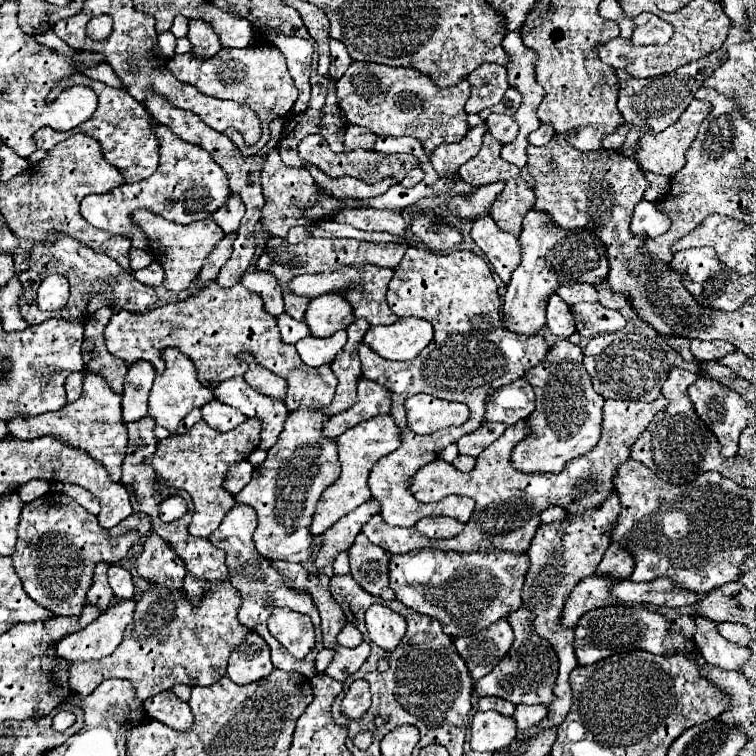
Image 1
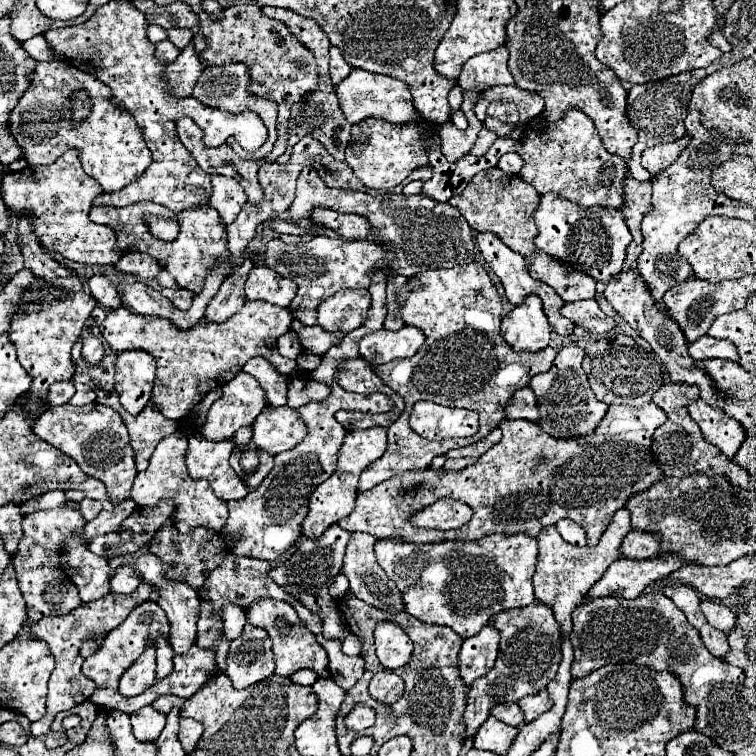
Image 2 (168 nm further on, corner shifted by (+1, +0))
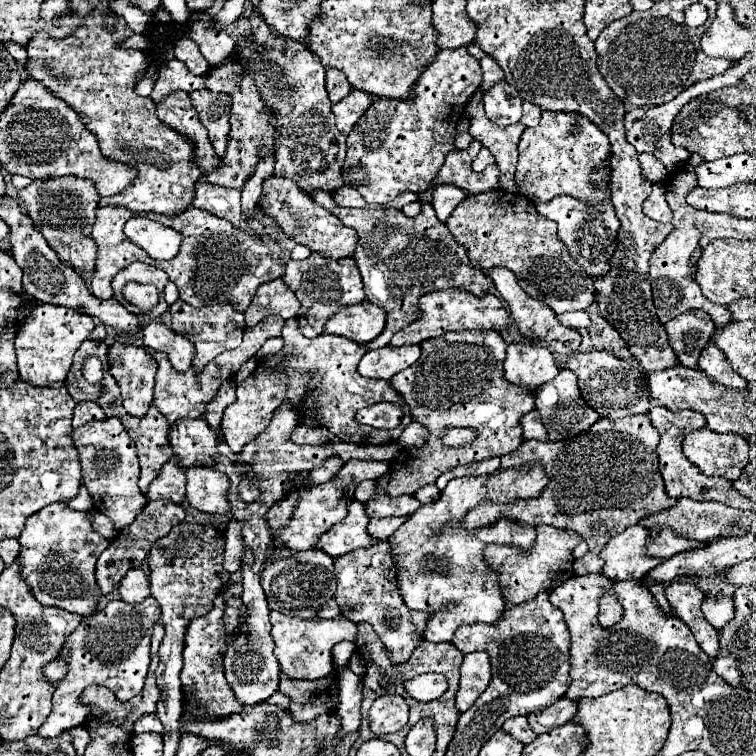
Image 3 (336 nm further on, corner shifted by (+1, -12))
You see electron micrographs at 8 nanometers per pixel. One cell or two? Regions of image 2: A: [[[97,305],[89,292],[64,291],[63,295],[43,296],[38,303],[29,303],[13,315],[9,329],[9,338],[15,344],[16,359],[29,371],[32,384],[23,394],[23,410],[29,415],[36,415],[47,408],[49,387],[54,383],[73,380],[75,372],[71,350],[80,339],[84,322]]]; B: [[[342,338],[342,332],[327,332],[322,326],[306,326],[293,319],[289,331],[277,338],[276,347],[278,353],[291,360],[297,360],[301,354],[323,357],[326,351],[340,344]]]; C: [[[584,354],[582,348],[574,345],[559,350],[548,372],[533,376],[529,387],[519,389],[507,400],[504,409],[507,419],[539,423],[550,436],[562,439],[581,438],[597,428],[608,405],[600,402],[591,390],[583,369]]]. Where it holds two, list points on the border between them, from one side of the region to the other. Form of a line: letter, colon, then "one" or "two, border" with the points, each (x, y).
A: one
B: two, border (291, 327), (300, 342), (301, 353)
C: two, border (528, 387), (533, 391), (536, 398), (539, 422)

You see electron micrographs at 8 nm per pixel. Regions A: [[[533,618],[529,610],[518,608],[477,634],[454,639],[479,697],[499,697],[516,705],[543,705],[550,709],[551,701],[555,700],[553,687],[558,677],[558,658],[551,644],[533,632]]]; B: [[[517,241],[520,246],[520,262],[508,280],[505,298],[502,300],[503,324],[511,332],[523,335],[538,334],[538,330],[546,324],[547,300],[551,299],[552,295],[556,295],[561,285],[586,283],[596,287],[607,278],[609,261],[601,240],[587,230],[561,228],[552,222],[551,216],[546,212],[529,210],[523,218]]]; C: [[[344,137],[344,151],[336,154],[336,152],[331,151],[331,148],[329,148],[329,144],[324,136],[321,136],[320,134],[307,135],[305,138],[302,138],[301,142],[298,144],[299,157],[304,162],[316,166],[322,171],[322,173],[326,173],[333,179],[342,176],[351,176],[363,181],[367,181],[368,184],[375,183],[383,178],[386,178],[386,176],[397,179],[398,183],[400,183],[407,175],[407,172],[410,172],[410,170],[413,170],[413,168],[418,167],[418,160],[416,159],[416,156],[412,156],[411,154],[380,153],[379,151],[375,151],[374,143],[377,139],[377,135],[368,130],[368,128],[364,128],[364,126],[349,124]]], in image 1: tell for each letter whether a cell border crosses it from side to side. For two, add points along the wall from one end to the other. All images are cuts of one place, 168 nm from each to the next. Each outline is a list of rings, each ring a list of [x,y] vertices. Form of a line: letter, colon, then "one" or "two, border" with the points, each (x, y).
A: two, border (506, 616), (513, 633), (512, 643), (507, 653), (474, 683)
B: one
C: two, border (344, 151), (354, 150), (359, 147), (374, 151)

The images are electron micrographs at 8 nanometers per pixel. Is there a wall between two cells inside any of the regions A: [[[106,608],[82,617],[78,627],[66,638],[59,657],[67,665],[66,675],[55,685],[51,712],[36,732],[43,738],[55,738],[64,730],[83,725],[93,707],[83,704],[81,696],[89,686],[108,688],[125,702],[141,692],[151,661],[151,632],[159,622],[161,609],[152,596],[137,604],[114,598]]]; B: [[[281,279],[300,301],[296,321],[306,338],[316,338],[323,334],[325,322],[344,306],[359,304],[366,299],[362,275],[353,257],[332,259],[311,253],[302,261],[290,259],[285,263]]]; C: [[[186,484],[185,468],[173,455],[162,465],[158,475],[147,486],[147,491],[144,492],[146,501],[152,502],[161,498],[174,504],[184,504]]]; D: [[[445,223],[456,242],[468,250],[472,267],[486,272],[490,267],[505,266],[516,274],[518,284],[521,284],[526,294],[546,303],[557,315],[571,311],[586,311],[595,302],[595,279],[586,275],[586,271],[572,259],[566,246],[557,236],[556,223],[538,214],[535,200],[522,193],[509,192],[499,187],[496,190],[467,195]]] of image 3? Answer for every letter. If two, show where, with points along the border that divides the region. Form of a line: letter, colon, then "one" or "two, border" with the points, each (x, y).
A: one
B: one
C: one
D: one

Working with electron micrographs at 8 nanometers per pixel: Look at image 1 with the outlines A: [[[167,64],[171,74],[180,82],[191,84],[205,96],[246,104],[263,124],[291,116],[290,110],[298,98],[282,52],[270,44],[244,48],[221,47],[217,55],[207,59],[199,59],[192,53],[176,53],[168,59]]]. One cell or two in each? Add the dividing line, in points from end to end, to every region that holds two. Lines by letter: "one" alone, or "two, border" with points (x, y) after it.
A: one

